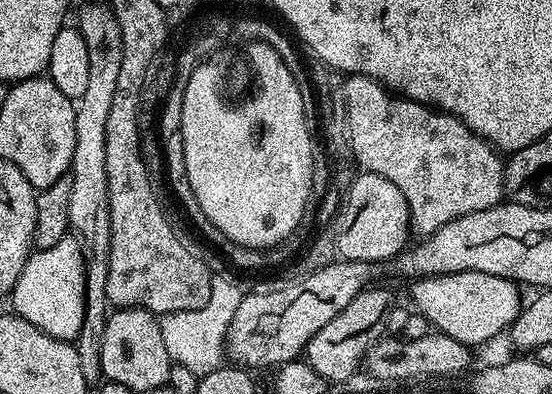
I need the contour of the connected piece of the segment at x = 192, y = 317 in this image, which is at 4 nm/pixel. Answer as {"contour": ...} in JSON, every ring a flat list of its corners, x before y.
{"contour":[[213,276,210,287,210,299,198,311,178,311,165,313,159,318,162,339,166,342,166,351,177,365,187,367,197,375,203,375,221,368,226,361,226,342,230,319,238,311,242,289,239,289,228,277]]}

